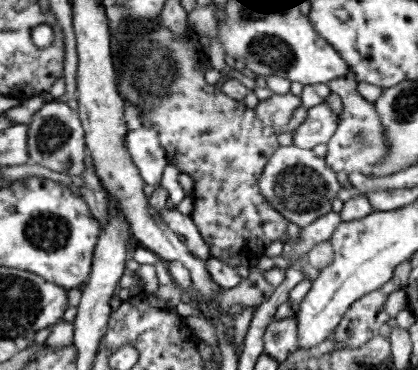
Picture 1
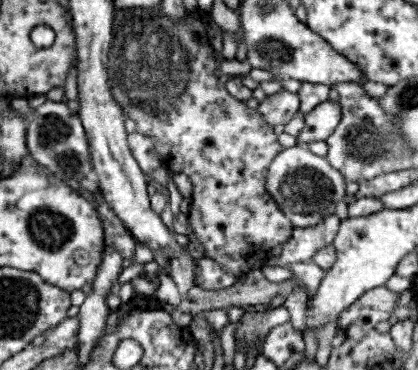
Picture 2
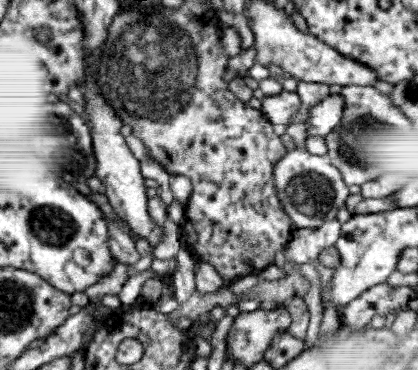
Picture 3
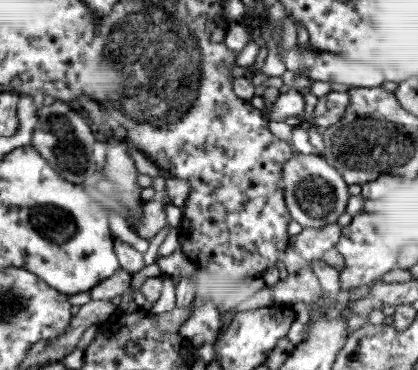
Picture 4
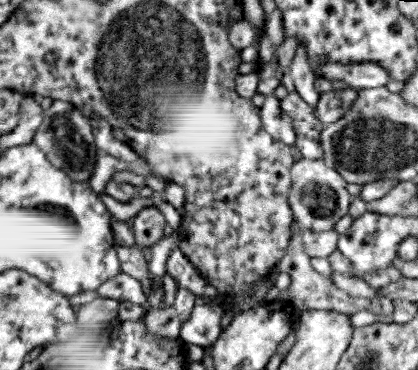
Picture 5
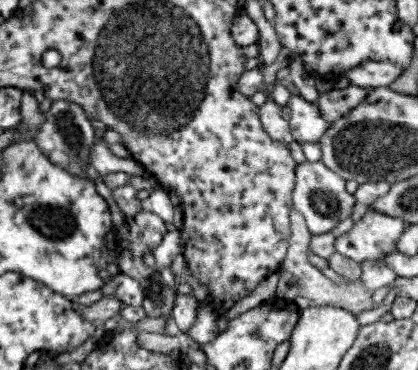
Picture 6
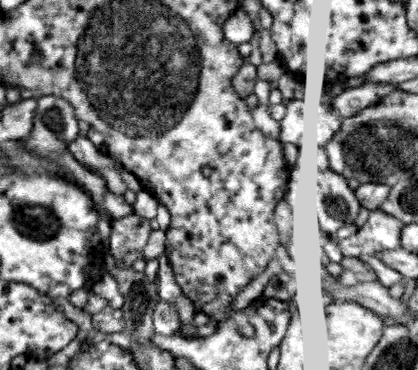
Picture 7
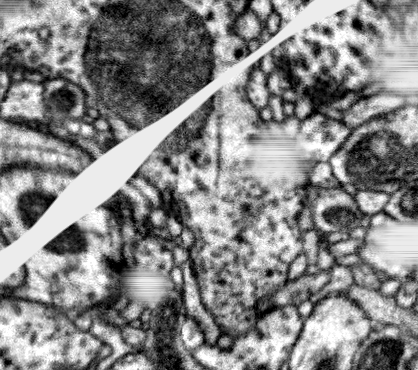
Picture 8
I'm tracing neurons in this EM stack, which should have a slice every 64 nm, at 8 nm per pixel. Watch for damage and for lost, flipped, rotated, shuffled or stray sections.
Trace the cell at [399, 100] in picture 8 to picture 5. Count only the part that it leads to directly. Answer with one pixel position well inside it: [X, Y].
[333, 105]

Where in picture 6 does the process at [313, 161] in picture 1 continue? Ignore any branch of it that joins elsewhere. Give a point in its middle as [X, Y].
[320, 196]

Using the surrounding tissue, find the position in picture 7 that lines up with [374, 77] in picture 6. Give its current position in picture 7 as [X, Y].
[384, 78]

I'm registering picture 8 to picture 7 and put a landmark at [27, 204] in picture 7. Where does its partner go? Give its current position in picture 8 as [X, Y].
[35, 192]

